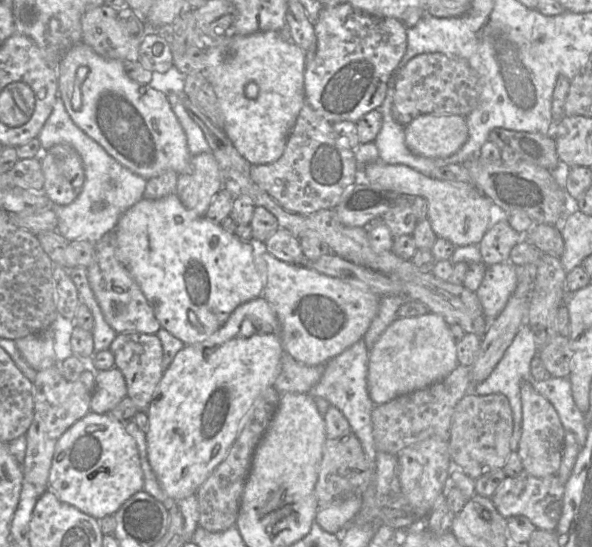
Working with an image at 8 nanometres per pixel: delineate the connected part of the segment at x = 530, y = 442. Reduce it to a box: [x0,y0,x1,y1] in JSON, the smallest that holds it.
[517,382,566,477]

